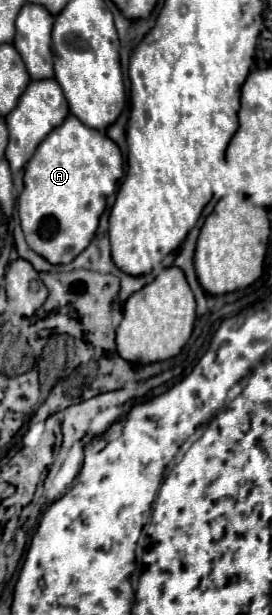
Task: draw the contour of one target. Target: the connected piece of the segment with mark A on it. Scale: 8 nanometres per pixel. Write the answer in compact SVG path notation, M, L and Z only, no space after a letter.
M73 114L65 118L35 150L25 166L25 188L19 196L19 218L31 250L51 264L69 264L95 236L107 196L123 176L123 158L117 144L99 130L91 130Z

